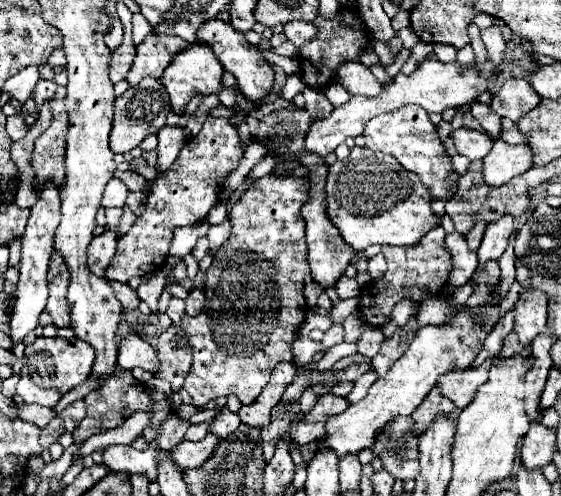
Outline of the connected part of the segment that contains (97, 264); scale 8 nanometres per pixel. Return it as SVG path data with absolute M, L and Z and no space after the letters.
M103 232L101 236L93 238L89 244L89 270L95 272L95 276L105 276L107 266L111 264L111 258L117 248L117 236L115 232Z

